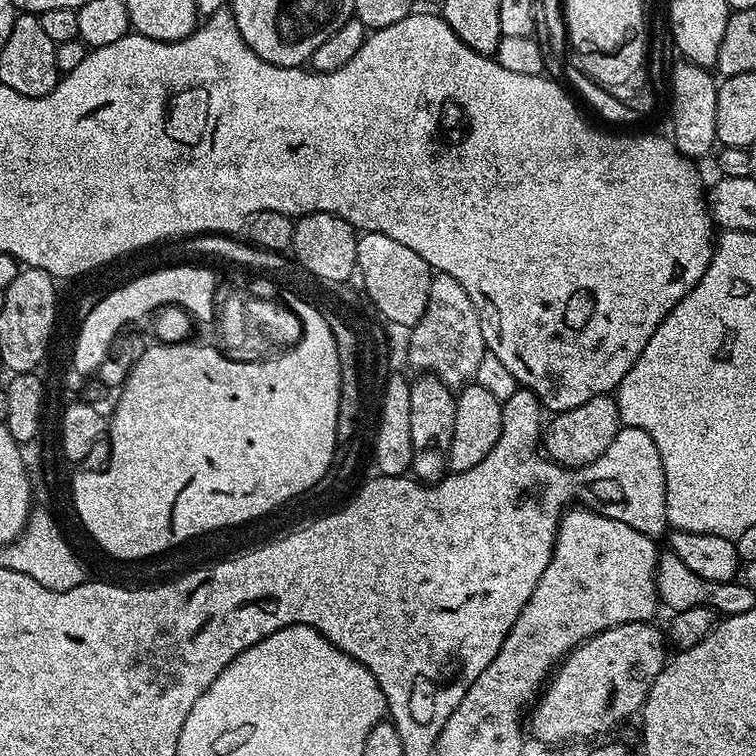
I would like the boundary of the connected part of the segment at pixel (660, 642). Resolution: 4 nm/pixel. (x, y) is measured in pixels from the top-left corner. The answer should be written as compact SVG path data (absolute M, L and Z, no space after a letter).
M652 622L619 624L610 630L599 632L568 653L545 683L538 699L531 705L530 715L526 720L531 739L533 736L540 744L564 744L567 740L600 736L603 732L610 731L615 724L622 723L627 716L632 716L635 712L637 715L650 694L650 686L654 686L654 678L658 678L666 663L666 636L654 625Z

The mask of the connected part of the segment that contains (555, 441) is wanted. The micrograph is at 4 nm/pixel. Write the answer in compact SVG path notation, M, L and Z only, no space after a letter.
M611 395L595 396L590 398L590 402L582 402L582 406L574 406L574 410L555 413L551 419L552 421L549 424L547 421L542 432L542 448L548 459L555 464L561 464L563 468L581 468L598 458L602 458L602 454L606 454L610 442L614 442L614 438L620 433L622 427L620 411Z

